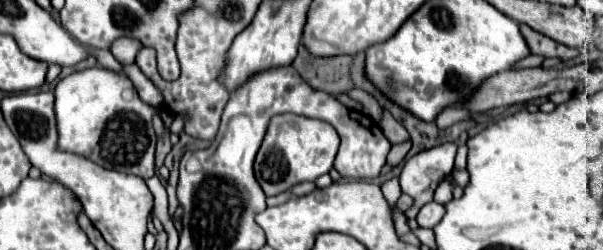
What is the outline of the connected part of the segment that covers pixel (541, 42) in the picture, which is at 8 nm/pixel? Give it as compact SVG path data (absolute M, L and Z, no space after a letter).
M522 24L522 34L532 50L532 54L542 54L546 58L562 58L562 60L570 60L570 58L576 58L578 56L578 50L576 48L568 48L568 46L562 46L554 40L550 40L548 36L542 36L540 32L532 30L530 26Z

